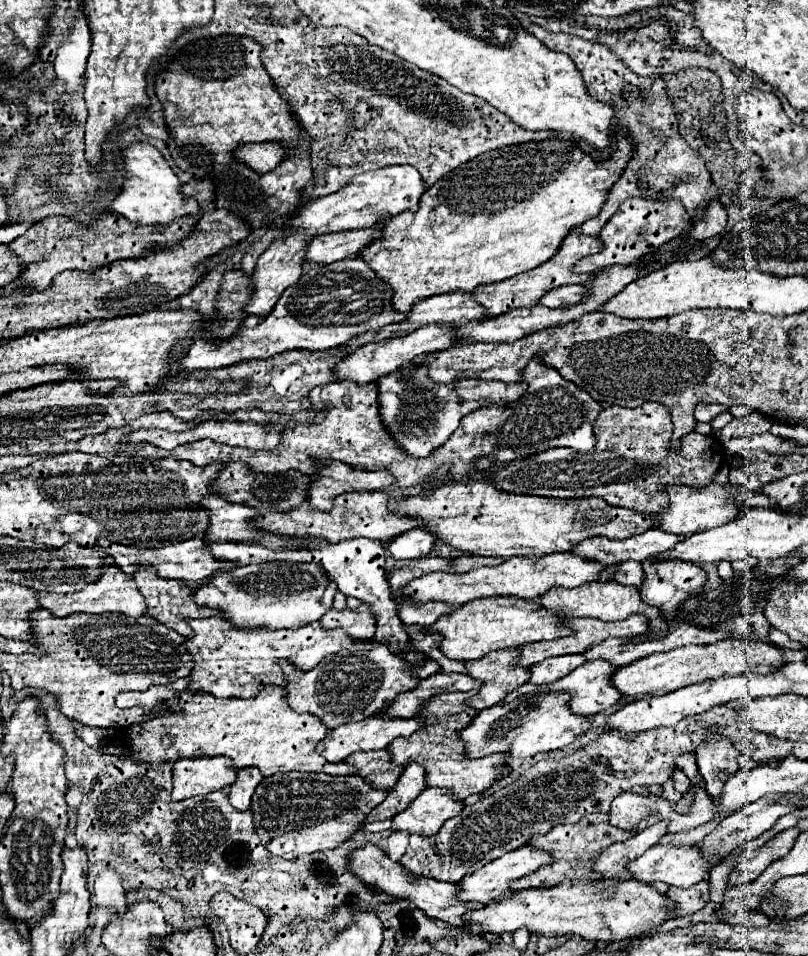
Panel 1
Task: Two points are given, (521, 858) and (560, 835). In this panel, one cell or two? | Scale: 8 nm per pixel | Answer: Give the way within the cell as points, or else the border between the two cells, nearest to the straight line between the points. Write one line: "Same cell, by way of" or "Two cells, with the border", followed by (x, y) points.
Two cells, with the border (511, 892), (509, 886), (513, 880), (536, 872), (536, 869), (539, 869), (542, 865), (552, 862), (552, 858), (547, 851), (525, 846)

